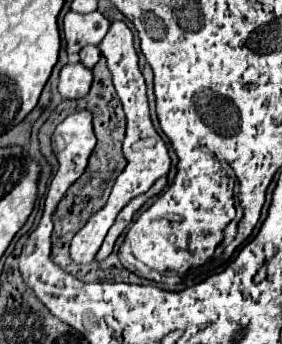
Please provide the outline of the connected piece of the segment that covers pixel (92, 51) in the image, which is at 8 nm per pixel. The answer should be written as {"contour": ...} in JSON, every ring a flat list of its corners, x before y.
{"contour":[[86,45,82,51,80,51,80,61,86,65,86,67,94,67,100,59,100,49,96,45]]}

